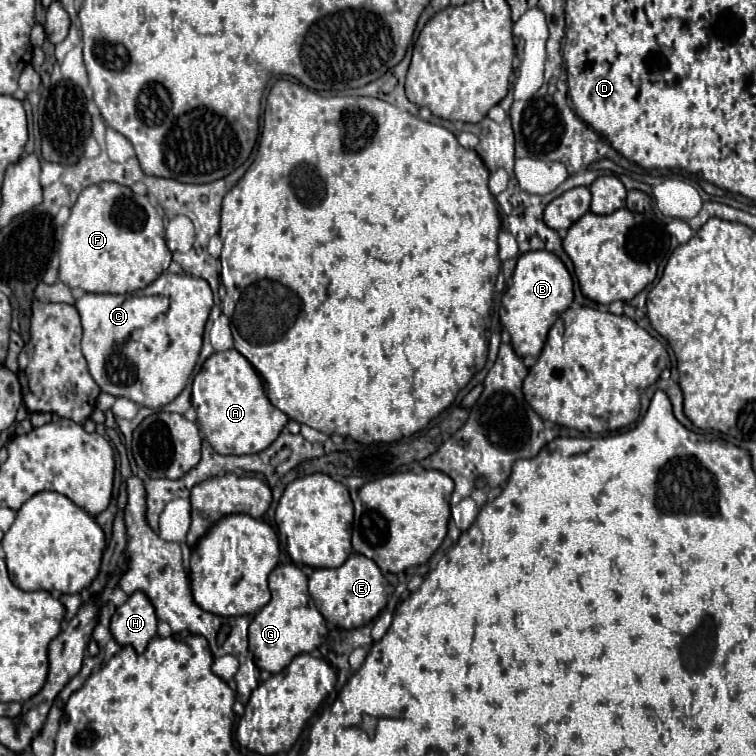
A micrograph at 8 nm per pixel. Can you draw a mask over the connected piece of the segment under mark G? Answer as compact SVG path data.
M294 563L278 565L268 577L268 585L272 599L256 613L250 623L249 648L254 653L254 663L258 669L280 673L288 665L288 661L292 661L292 657L314 651L324 641L328 629L322 629L324 617L320 615L308 593L308 577L300 567L296 567Z

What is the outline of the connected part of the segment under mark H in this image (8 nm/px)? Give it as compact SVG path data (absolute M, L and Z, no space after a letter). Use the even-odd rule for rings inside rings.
M136 591L124 605L116 607L110 629L118 645L132 645L136 653L144 653L150 639L156 637L156 623L158 619L152 601Z

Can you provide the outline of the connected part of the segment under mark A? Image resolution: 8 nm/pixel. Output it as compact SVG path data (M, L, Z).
M236 349L214 353L206 359L192 383L192 407L196 409L204 439L222 455L260 453L276 441L288 423L286 413L268 401L262 379L254 367Z

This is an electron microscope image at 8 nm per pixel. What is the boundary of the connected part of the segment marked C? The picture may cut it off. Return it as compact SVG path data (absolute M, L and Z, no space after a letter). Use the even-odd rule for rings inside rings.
M162 273L152 285L140 291L130 291L124 295L84 293L76 301L76 309L84 327L82 353L96 385L104 393L132 399L144 407L164 407L180 395L198 361L204 325L212 309L212 289L204 279Z

